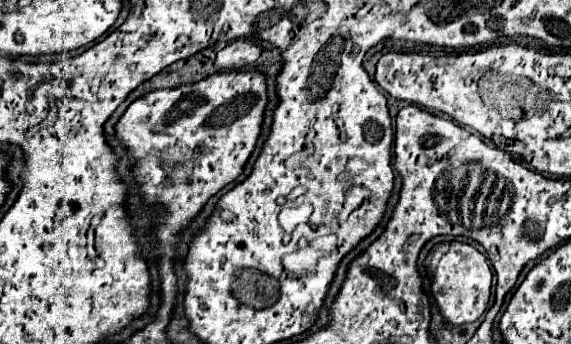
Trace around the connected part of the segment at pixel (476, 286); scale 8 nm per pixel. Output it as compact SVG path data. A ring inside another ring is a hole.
M452 241L448 243L446 253L438 261L434 281L430 287L440 315L452 325L464 325L474 323L486 311L490 299L490 285L492 285L492 271L486 255L482 255L476 247L468 243Z

